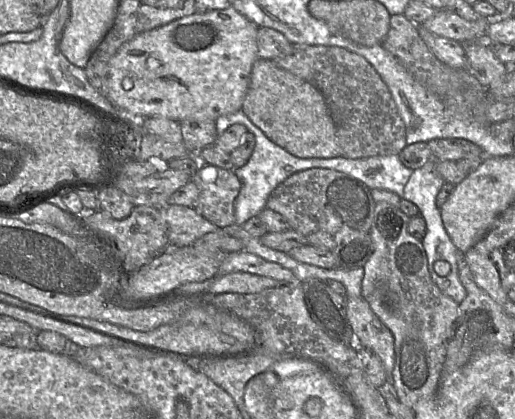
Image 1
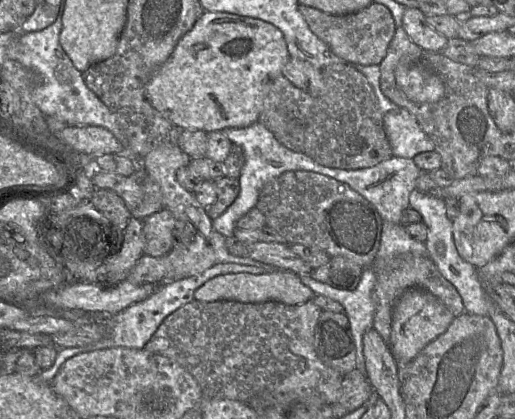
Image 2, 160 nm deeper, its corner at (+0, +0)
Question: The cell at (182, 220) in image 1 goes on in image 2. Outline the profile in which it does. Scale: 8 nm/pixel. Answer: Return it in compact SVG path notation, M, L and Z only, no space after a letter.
M161 209L143 220L145 254L162 257L169 253L174 245L176 219L168 209Z

